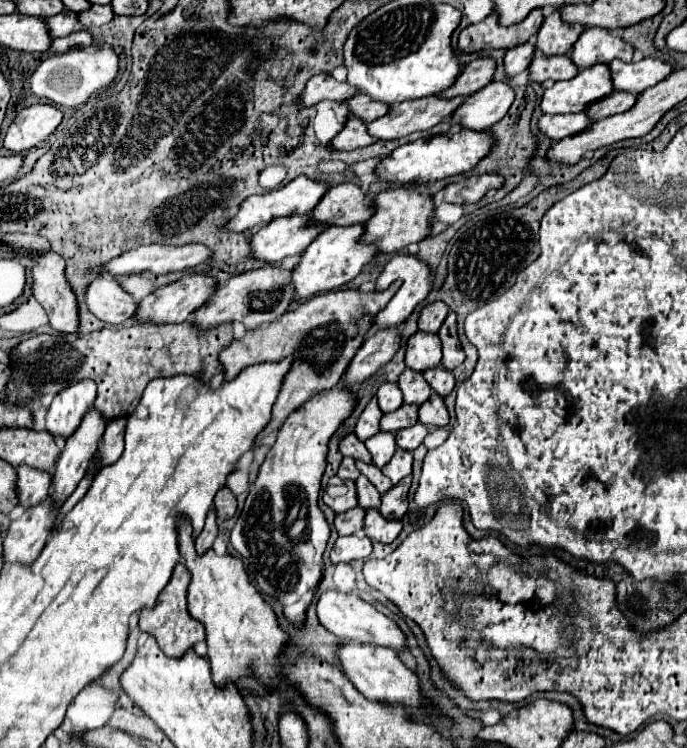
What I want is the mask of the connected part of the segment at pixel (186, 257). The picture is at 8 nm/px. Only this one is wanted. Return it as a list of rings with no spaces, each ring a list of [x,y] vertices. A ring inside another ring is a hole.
[[[187,243],[181,247],[173,245],[143,245],[123,253],[105,265],[111,275],[129,275],[151,271],[155,275],[165,275],[173,271],[187,271],[211,259],[211,249],[199,243]]]

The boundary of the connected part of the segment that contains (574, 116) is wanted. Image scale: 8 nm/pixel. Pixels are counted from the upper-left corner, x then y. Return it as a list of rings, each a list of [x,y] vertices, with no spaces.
[[[585,111],[579,113],[567,113],[567,115],[543,115],[539,119],[539,131],[555,141],[577,135],[585,131],[591,125],[591,119],[587,117]]]

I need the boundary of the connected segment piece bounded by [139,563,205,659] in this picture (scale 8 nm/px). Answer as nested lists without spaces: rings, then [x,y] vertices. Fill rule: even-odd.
[[[177,565],[173,571],[171,581],[167,583],[167,587],[159,593],[157,603],[153,609],[143,609],[139,615],[139,629],[153,635],[159,643],[159,647],[163,649],[163,653],[167,653],[169,657],[183,657],[189,649],[195,647],[195,643],[205,639],[205,629],[199,621],[195,621],[189,611],[187,611],[187,587],[191,583],[191,573],[187,571],[185,565]]]

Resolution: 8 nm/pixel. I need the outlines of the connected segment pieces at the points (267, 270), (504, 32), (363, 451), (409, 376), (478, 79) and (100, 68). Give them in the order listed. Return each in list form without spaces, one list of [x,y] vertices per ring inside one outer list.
[[[267,265],[231,277],[229,283],[219,287],[215,297],[203,309],[193,313],[193,323],[199,329],[209,329],[227,321],[245,321],[247,317],[247,327],[253,329],[259,327],[261,323],[275,321],[277,317],[287,313],[293,303],[295,303],[295,287],[291,283],[291,271],[285,271],[275,265]]]
[[[533,9],[521,23],[503,27],[499,23],[499,15],[491,13],[483,21],[475,25],[467,25],[459,33],[459,51],[475,53],[485,49],[511,49],[515,45],[527,43],[541,27],[543,11]]]
[[[351,433],[347,435],[341,443],[339,443],[339,451],[345,455],[345,457],[353,457],[355,461],[361,459],[365,463],[371,463],[371,453],[367,453],[367,447],[363,443],[359,443],[359,439]]]
[[[405,369],[399,377],[399,389],[403,391],[403,403],[423,405],[431,397],[431,387],[423,381],[421,373]]]
[[[479,57],[479,59],[471,61],[463,69],[459,81],[455,81],[455,85],[451,89],[439,93],[439,97],[445,97],[445,99],[453,99],[457,95],[469,97],[493,81],[495,69],[497,69],[497,63],[491,57]]]
[[[91,45],[85,49],[69,49],[63,55],[47,57],[33,71],[29,83],[31,91],[37,97],[45,97],[53,101],[57,107],[77,107],[83,105],[89,99],[89,95],[95,93],[97,89],[109,87],[109,83],[117,77],[117,69],[119,69],[119,57],[111,47]]]

